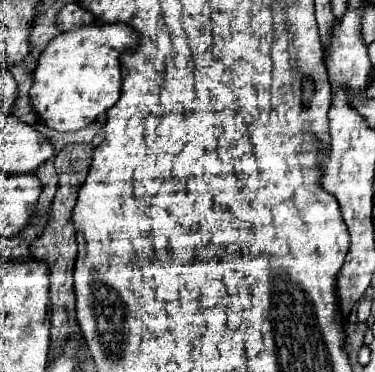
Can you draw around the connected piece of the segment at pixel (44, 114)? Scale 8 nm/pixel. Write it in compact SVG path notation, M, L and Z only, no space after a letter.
M91 24L55 36L37 60L29 92L39 120L57 132L77 132L105 114L121 96L119 54L135 42L137 34L119 24Z

